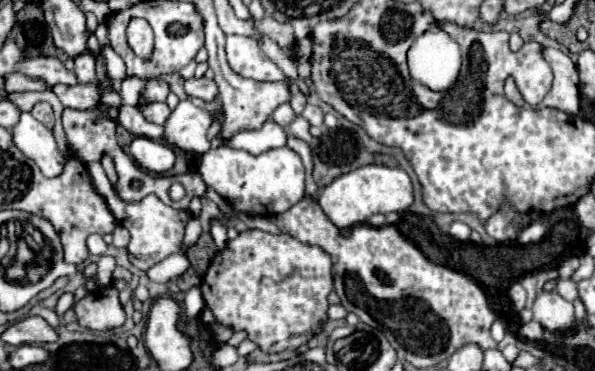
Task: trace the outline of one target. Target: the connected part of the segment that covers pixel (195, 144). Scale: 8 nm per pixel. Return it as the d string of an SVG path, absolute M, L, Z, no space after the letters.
M182 100L170 114L166 122L164 138L166 142L182 148L194 150L198 154L206 154L210 150L210 142L206 140L206 132L214 120L222 122L222 108L206 110L194 106L190 100Z

